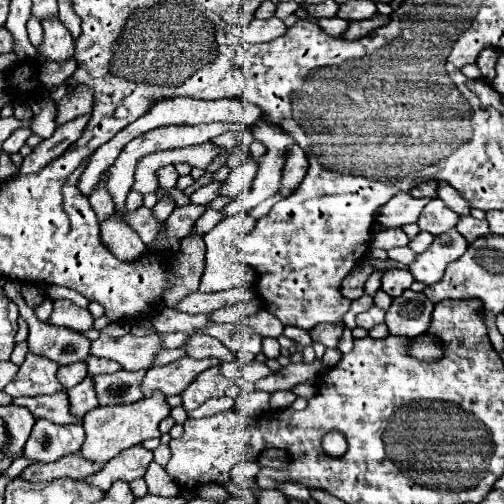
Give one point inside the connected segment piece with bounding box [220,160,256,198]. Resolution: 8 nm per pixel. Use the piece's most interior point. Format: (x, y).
(239, 179)

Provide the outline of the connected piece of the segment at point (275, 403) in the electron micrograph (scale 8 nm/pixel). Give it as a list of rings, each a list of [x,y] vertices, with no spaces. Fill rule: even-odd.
[[[278,390],[278,392],[270,394],[270,408],[284,410],[284,408],[290,408],[294,400],[296,400],[296,394],[292,390]]]

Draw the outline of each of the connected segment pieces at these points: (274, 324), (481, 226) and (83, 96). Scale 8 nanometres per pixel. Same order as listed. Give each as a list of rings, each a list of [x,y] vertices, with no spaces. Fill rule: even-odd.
[[[260,310],[260,312],[256,312],[254,316],[244,318],[242,324],[250,326],[256,334],[260,334],[260,336],[264,336],[264,338],[266,338],[266,336],[278,338],[278,336],[282,336],[282,332],[284,332],[284,326],[280,324],[280,320],[274,318],[268,310]]]
[[[460,216],[456,230],[468,240],[468,244],[472,244],[476,238],[488,234],[488,222],[486,220],[476,220],[474,216]]]
[[[78,84],[70,94],[66,94],[56,106],[58,106],[58,116],[56,116],[56,124],[64,124],[76,116],[82,114],[90,114],[92,110],[92,102],[94,102],[94,94],[92,90],[88,90],[88,86]]]

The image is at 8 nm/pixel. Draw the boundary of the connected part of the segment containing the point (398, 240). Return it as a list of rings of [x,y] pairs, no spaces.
[[[382,228],[376,230],[374,238],[372,238],[372,246],[382,248],[382,250],[390,250],[394,246],[408,246],[408,236],[402,232],[402,228]]]

